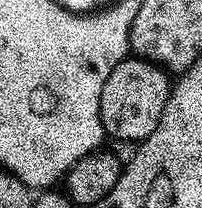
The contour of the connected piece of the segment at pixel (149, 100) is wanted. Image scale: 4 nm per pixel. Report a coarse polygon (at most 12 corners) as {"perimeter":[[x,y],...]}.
{"perimeter":[[144,58],[115,64],[99,100],[110,139],[139,144],[171,78]]}

